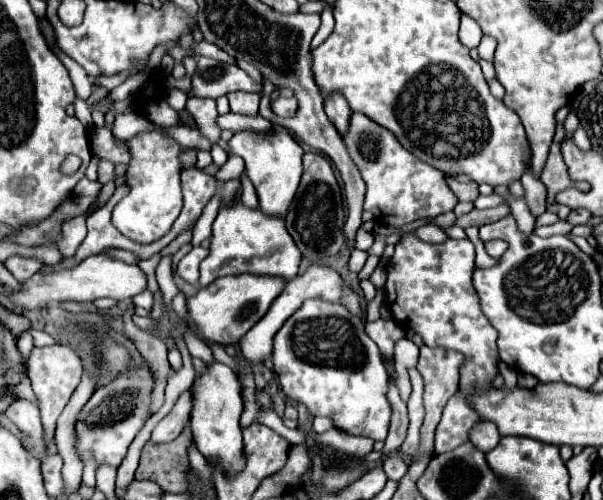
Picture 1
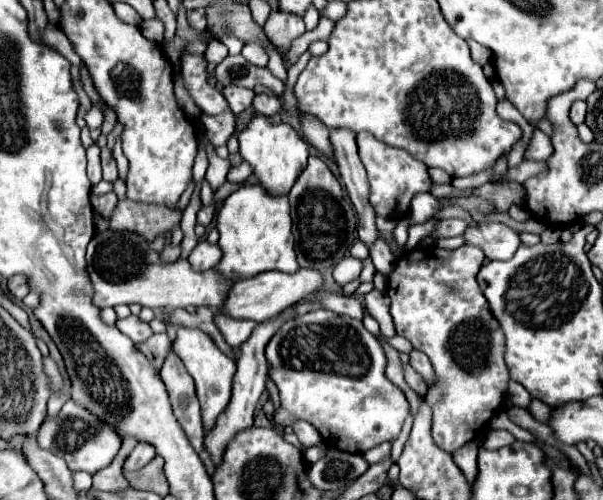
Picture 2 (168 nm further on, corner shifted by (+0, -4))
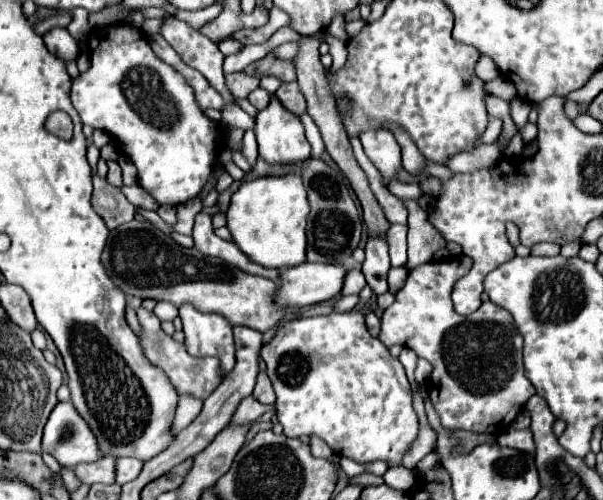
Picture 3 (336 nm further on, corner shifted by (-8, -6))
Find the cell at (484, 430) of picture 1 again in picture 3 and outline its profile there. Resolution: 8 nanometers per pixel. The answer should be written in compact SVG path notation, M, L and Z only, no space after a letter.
M507 429L505 433L501 433L497 437L497 443L503 447L513 447L519 451L527 451L533 453L535 451L535 443L533 443L533 433L529 429Z

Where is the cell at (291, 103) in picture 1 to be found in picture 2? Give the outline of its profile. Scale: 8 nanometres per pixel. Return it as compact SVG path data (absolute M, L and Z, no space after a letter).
M257 95L253 99L253 109L261 115L277 115L283 105L279 101L279 97L273 97L273 95Z

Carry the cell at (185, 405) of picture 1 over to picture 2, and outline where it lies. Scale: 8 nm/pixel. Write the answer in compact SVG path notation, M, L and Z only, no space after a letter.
M139 443L133 451L131 451L131 455L127 457L127 461L125 461L125 469L129 469L129 471L135 471L135 469L141 469L143 465L147 465L153 457L155 457L157 453L153 451L153 445L149 445L149 443Z

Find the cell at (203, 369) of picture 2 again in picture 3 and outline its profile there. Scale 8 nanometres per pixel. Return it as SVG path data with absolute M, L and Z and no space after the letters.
M181 305L179 317L183 321L187 351L195 357L217 357L227 375L235 365L235 343L231 325L223 315L201 313L193 305Z

